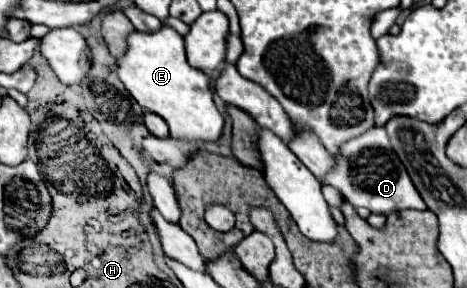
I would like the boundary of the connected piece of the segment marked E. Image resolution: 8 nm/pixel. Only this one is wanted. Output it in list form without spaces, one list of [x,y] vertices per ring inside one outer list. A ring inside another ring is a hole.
[[[162,25],[154,33],[142,33],[142,31],[132,31],[126,37],[126,53],[116,61],[118,77],[132,95],[132,99],[146,111],[158,113],[170,127],[170,135],[178,139],[192,139],[192,141],[218,141],[222,127],[224,127],[224,117],[218,113],[214,101],[212,101],[212,91],[210,91],[210,77],[194,67],[188,65],[186,55],[184,55],[184,39],[178,35],[176,29]]]

